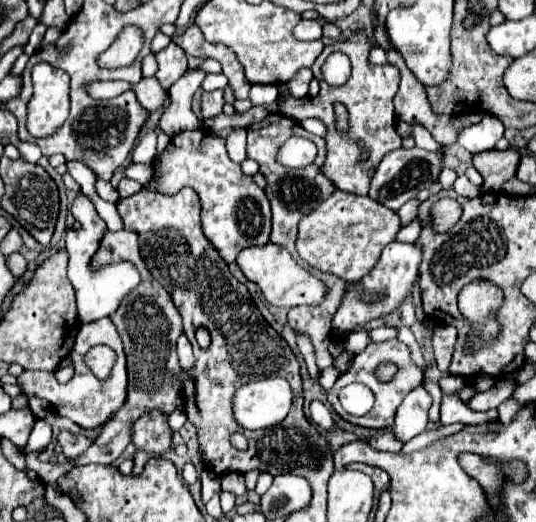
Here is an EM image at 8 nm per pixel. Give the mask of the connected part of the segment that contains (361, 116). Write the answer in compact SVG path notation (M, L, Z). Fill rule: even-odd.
M355 34L345 42L335 42L331 46L325 46L325 50L321 52L321 56L315 60L315 64L311 66L313 76L317 80L321 80L321 92L309 100L297 100L293 96L287 94L287 90L283 86L279 86L279 92L285 96L285 102L281 102L281 114L293 120L305 120L305 118L319 118L327 124L327 162L323 166L327 178L331 178L331 182L345 190L345 192L353 192L359 196L367 196L369 190L369 178L373 176L373 170L377 168L377 162L381 162L381 158L399 148L401 146L401 138L395 132L395 114L393 114L393 96L397 92L399 86L399 70L395 66L373 66L367 62L371 50L371 42L369 38L365 38L363 34ZM331 52L343 52L349 56L351 66L353 66L353 74L349 78L349 82L345 86L329 86L323 76L321 76L321 64L325 62L325 58ZM333 102L341 102L347 106L349 112L349 130L345 134L339 132L337 124L335 124L335 110L333 110ZM367 152L367 158L361 160L361 154Z

